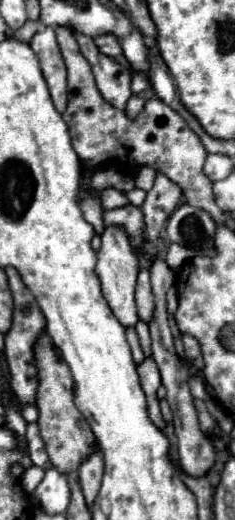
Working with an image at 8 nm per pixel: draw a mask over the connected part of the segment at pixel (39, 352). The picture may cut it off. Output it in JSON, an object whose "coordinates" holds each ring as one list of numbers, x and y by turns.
{"coordinates":[[41,334,37,346,35,346,35,362,39,368,39,392,37,392,37,408,39,408,39,428,41,428,41,436,45,440,45,450,49,454,51,464,55,464,55,468,61,474,69,474,73,470,79,468,79,464,83,460,87,460,95,448,95,436,87,424,87,420,83,420,83,414,77,410,75,400,73,400,73,380,71,380,71,370,67,368,67,364,63,360,59,360,53,352,53,344,51,338,45,334]]}

